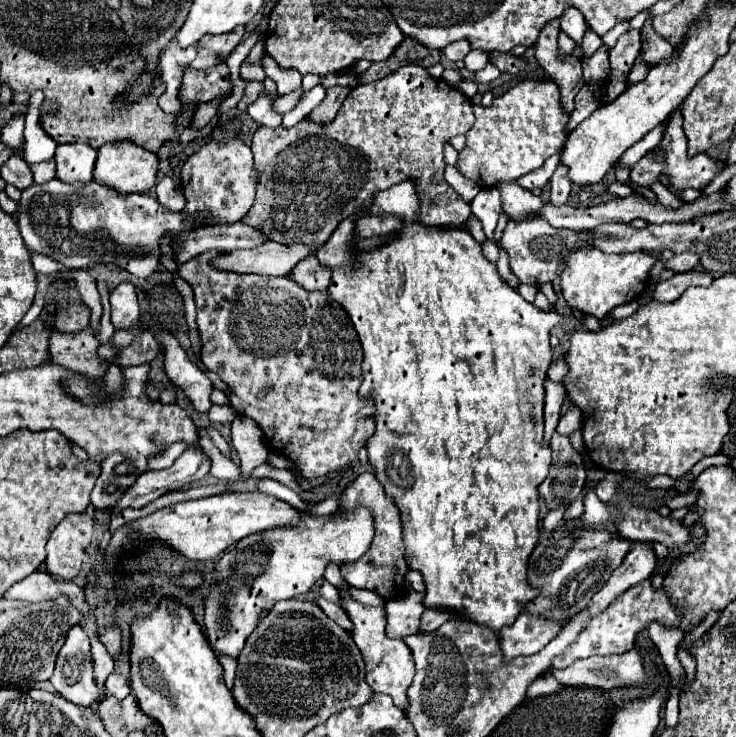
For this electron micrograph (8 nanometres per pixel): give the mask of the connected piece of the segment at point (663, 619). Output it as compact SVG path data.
M644 580L640 582L640 586L628 590L628 594L620 594L620 598L612 602L612 606L604 610L600 618L594 618L584 628L584 634L580 634L580 638L576 640L576 646L572 646L572 650L568 650L564 658L556 658L552 666L564 668L578 658L588 658L594 654L624 654L634 646L634 636L640 630L648 628L652 620L658 620L662 626L668 626L668 622L676 622L676 614L672 614L672 606L668 606L668 596L664 594L664 590L652 590L650 580Z

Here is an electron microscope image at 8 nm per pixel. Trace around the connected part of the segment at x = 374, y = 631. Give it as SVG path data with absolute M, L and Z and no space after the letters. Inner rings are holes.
M342 592L344 598L344 610L346 614L352 618L354 622L354 630L352 630L352 638L356 642L356 646L360 648L364 662L366 662L366 682L374 692L382 692L388 694L394 700L394 706L400 708L402 712L408 712L410 702L408 702L408 688L412 684L414 678L414 660L412 660L412 652L408 650L408 646L402 640L392 640L386 636L384 628L386 628L386 612L384 608L366 608L362 604L358 604L356 600L352 600L346 592Z

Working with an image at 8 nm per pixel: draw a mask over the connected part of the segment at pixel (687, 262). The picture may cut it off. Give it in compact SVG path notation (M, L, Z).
M676 254L668 260L668 268L676 270L676 272L688 272L688 270L694 270L698 264L698 258L696 254Z

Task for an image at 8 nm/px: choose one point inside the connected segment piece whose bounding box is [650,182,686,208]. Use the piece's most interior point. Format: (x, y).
(663, 194)

